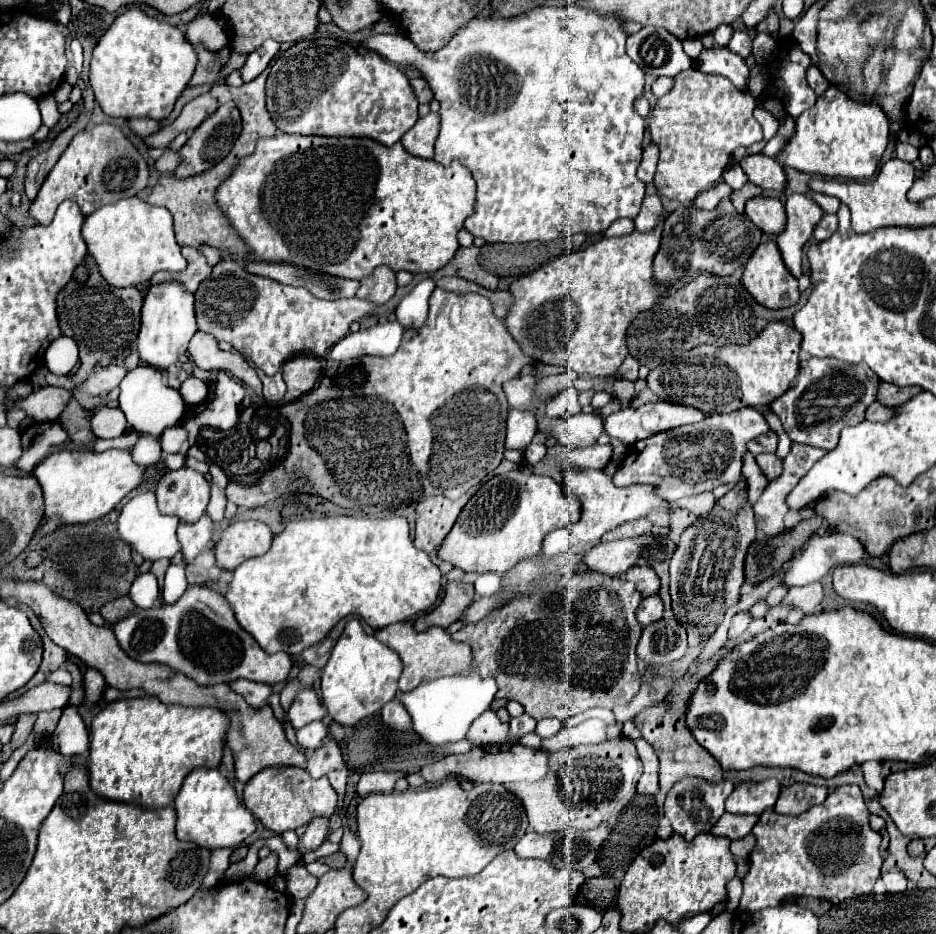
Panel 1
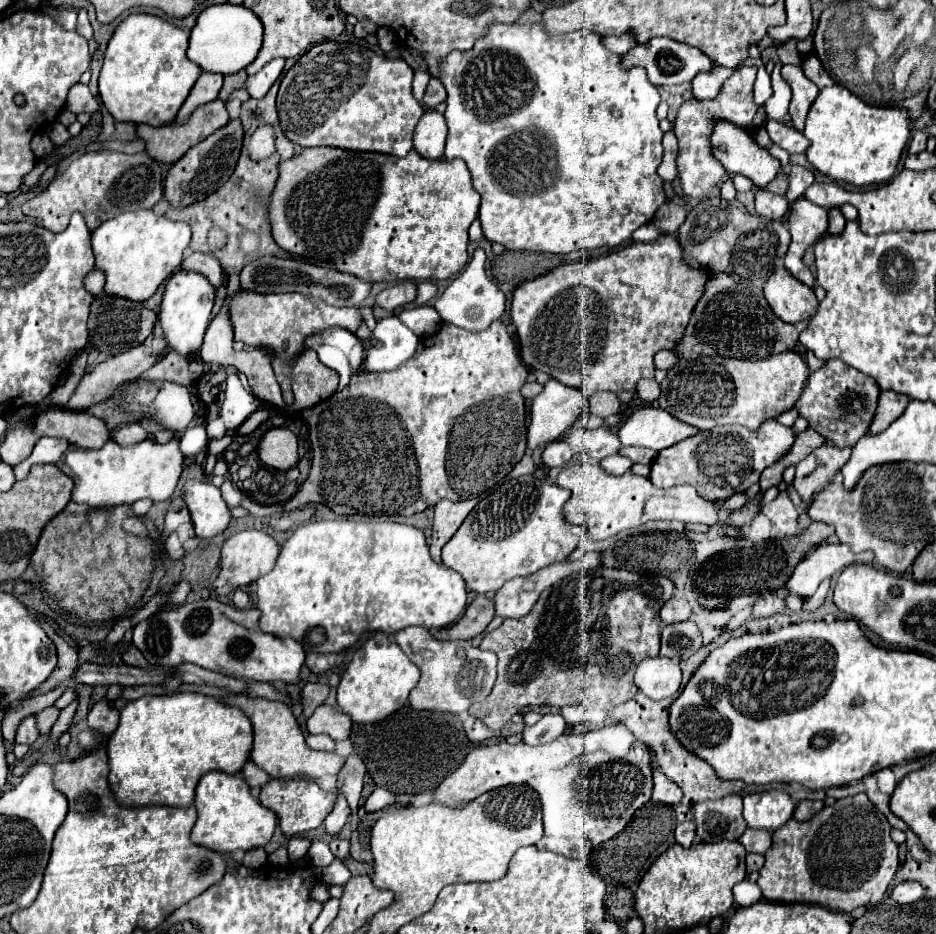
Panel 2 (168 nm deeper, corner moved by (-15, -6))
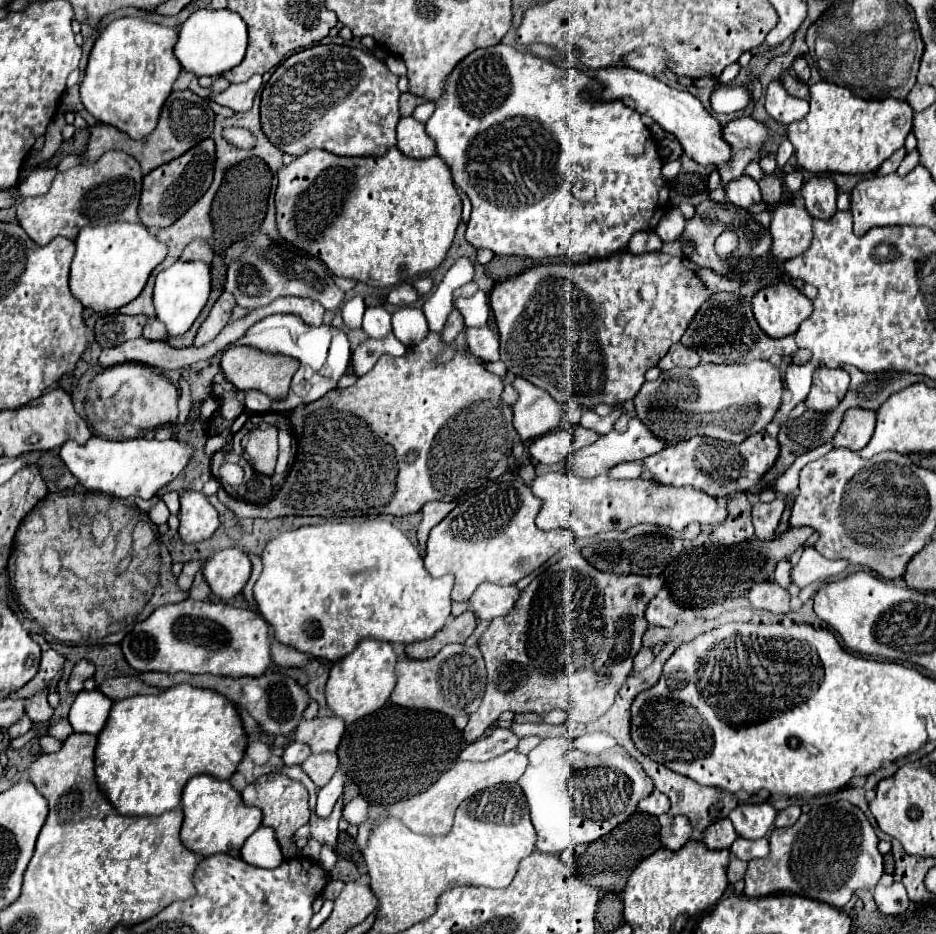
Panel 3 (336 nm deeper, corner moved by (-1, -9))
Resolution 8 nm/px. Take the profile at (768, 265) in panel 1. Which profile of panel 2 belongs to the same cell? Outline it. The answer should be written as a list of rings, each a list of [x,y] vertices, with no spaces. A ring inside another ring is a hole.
[[[778,267],[764,283],[764,297],[784,323],[800,323],[818,311],[814,289],[800,283],[784,267]]]

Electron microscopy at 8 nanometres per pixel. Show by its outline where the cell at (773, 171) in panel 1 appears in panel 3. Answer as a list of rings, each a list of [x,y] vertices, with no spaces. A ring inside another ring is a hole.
[[[600,68],[594,72],[594,78],[598,78],[606,86],[604,96],[608,100],[610,98],[622,100],[638,114],[648,114],[666,132],[672,132],[676,140],[682,144],[684,154],[688,154],[696,164],[720,168],[720,164],[726,164],[732,160],[732,148],[722,138],[722,124],[688,90],[670,88],[652,76],[646,76],[642,72],[628,70],[628,68],[608,68],[608,70]]]

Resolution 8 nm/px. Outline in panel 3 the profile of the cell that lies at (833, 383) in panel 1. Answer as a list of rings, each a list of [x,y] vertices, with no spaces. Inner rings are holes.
[[[826,366],[818,368],[814,372],[812,390],[810,390],[804,406],[814,412],[830,412],[846,396],[848,384],[850,384],[850,376],[846,374],[846,370],[842,370],[842,368],[830,370]]]

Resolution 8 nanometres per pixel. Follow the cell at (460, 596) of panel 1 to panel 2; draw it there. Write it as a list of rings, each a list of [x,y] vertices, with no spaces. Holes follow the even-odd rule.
[[[478,595],[472,605],[466,609],[462,619],[450,627],[444,627],[434,633],[434,639],[438,641],[460,641],[460,639],[472,639],[480,635],[488,623],[494,617],[494,603],[492,599]]]

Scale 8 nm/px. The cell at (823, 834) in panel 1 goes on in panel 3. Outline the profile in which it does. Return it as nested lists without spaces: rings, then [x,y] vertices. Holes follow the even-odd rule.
[[[840,800],[840,802],[812,808],[808,814],[802,814],[798,822],[790,828],[774,828],[770,834],[770,854],[766,858],[748,862],[748,870],[744,876],[744,882],[746,882],[744,894],[750,898],[762,898],[772,894],[792,892],[798,896],[826,902],[840,910],[850,902],[856,890],[874,888],[882,872],[884,872],[882,854],[878,852],[878,836],[872,824],[868,822],[866,814],[858,806]]]

